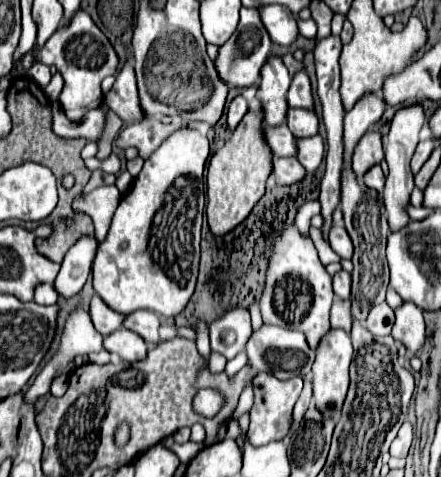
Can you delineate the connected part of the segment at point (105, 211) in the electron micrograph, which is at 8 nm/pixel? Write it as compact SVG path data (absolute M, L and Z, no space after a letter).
M100 186L94 192L90 192L86 198L76 196L72 206L92 216L94 226L96 226L96 238L98 242L104 242L114 210L118 208L118 202L120 202L120 192L116 186Z

